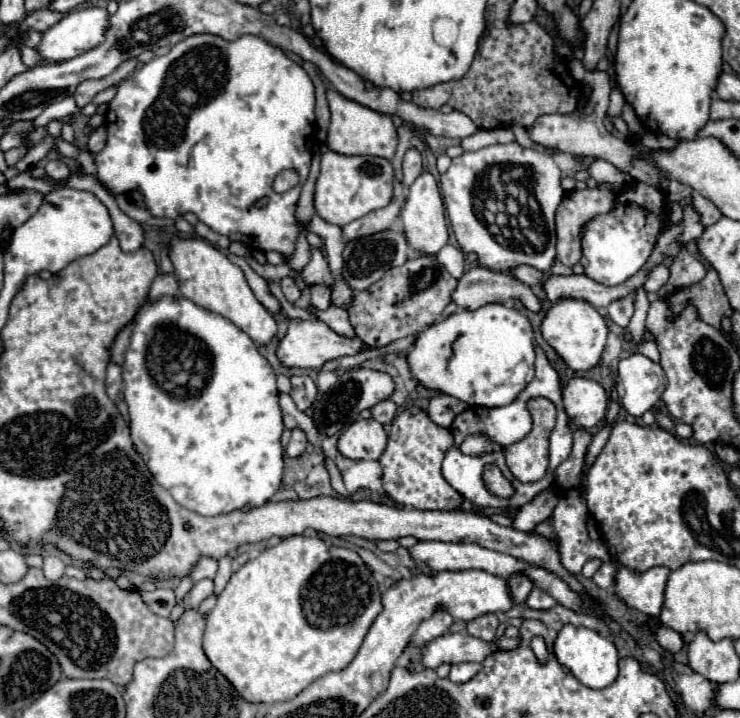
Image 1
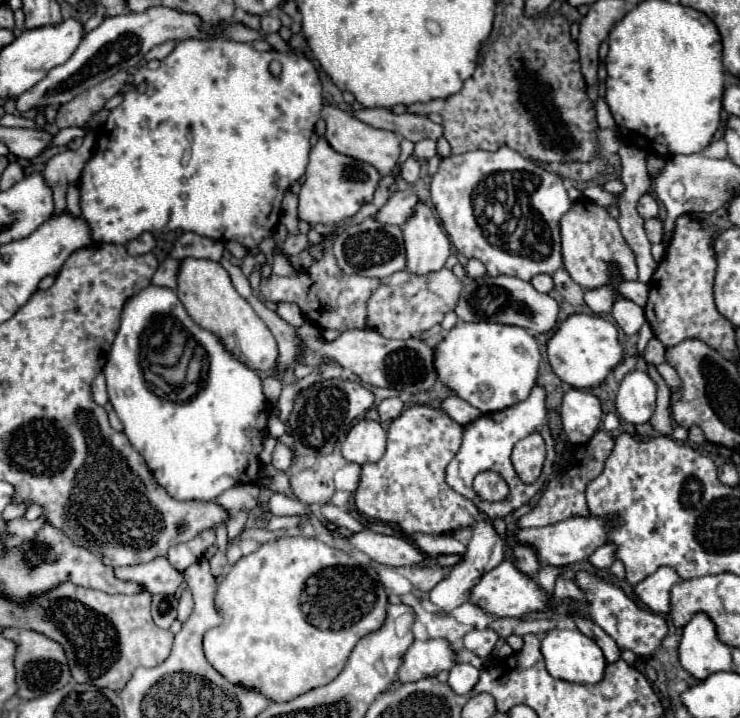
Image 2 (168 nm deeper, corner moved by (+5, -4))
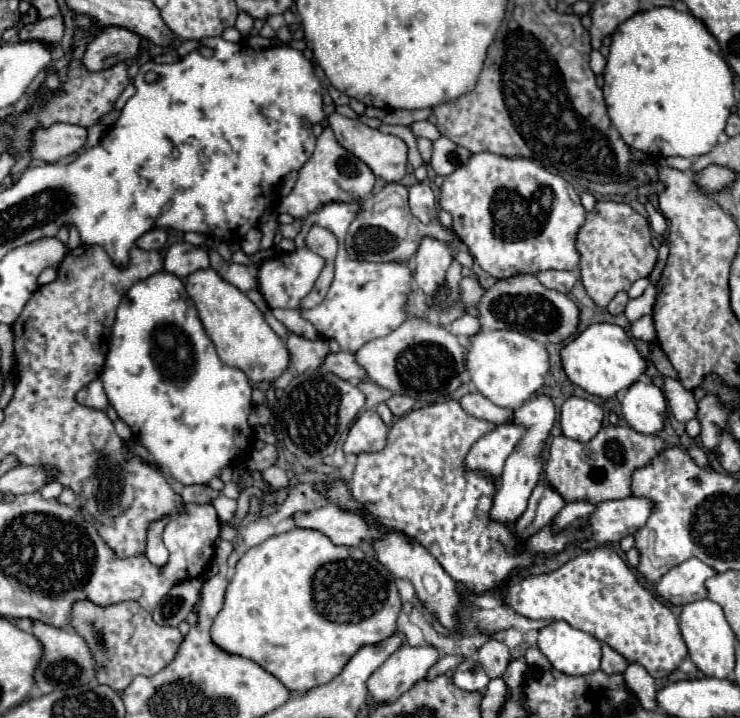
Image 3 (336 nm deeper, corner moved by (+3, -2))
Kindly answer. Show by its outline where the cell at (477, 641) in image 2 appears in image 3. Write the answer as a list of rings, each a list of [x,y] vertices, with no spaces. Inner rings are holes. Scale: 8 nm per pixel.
[[[488,640],[480,650],[478,650],[478,662],[482,664],[484,672],[488,674],[488,678],[502,678],[508,664],[512,660],[510,650],[506,648],[504,642],[498,640]]]

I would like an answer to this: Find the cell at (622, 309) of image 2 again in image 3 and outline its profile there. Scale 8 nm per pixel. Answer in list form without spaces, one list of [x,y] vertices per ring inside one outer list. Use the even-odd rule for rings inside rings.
[[[650,314],[642,316],[640,320],[636,320],[632,324],[632,336],[638,338],[638,340],[644,340],[644,342],[650,342],[650,344],[658,344],[656,330],[654,330],[654,320],[652,320]]]

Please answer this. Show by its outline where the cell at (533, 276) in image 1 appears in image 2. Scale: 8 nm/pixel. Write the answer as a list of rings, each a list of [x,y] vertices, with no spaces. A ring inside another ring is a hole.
[[[538,274],[530,280],[530,284],[538,290],[538,292],[550,292],[554,288],[554,282],[552,282],[552,276],[548,274]]]

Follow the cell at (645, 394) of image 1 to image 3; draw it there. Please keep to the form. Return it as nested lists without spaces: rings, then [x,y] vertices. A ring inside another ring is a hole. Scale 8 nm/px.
[[[640,380],[626,390],[622,400],[622,414],[636,432],[656,436],[664,428],[666,398],[660,388]]]

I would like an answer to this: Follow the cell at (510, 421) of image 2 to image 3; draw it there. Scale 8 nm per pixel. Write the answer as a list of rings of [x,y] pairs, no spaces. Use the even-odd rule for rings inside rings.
[[[508,422],[496,426],[490,434],[482,436],[468,452],[466,466],[470,470],[478,470],[494,480],[500,480],[500,472],[504,468],[504,460],[512,454],[512,448],[518,444],[524,428]]]

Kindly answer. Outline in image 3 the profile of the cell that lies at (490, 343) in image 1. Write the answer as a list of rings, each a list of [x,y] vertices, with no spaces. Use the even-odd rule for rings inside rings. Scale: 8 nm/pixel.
[[[492,330],[478,332],[470,338],[470,348],[466,354],[466,368],[476,384],[478,392],[490,398],[494,404],[516,410],[520,408],[536,390],[544,386],[544,376],[548,374],[548,352],[546,348],[516,330]]]

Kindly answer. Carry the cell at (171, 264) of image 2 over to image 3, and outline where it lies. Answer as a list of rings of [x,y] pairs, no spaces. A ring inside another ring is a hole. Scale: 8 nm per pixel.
[[[176,242],[166,252],[164,270],[172,272],[180,278],[186,278],[188,274],[192,274],[196,270],[204,270],[204,268],[210,268],[206,248],[192,246],[192,244],[186,244],[186,242]]]

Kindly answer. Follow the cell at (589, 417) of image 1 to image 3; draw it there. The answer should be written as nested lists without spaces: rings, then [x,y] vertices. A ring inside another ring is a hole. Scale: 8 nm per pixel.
[[[568,398],[560,412],[560,426],[562,434],[572,440],[588,442],[596,436],[596,432],[602,428],[604,412],[598,404],[586,400],[586,398]]]

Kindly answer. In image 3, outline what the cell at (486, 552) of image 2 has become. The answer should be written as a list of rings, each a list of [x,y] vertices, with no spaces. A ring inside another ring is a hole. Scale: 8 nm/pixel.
[[[546,394],[534,396],[534,398],[526,400],[520,408],[514,410],[514,424],[522,426],[526,430],[526,434],[516,444],[514,452],[508,456],[508,460],[504,464],[504,472],[500,476],[498,492],[494,496],[494,506],[490,510],[492,520],[512,524],[514,520],[518,520],[518,516],[524,514],[524,508],[528,504],[528,496],[532,494],[532,488],[538,484],[538,480],[542,476],[542,468],[544,468],[542,450],[546,446],[546,440],[550,436],[550,430],[554,426],[554,420],[556,420],[556,408],[554,408],[552,398],[546,396]]]

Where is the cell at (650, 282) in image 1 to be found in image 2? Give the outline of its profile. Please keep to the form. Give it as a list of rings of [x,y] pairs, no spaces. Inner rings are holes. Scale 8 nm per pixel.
[[[580,198],[560,220],[562,234],[562,262],[566,272],[582,288],[598,288],[608,284],[608,262],[616,262],[624,280],[638,280],[634,254],[624,242],[618,222],[598,204],[588,198]]]

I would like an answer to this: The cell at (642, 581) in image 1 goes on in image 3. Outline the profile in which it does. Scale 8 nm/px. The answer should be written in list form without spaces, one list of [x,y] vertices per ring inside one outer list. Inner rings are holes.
[[[690,558],[664,574],[662,580],[656,584],[656,590],[672,604],[696,602],[708,596],[704,582],[716,574],[718,572],[714,568],[708,568],[708,564],[704,564],[702,560]]]

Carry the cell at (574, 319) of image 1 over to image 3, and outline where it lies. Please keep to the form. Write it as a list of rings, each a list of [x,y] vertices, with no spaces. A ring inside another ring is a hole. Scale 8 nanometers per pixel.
[[[592,324],[584,332],[580,332],[564,350],[562,350],[562,364],[568,378],[586,390],[588,394],[600,398],[612,398],[620,390],[630,388],[640,376],[646,372],[648,362],[638,354],[634,342],[628,334],[616,324]]]

